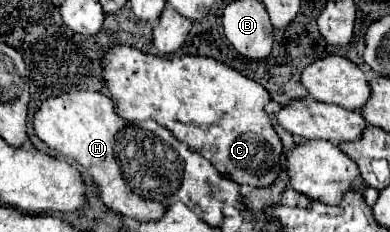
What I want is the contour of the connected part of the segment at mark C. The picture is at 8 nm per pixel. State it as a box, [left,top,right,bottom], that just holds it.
[100,44,284,186]

